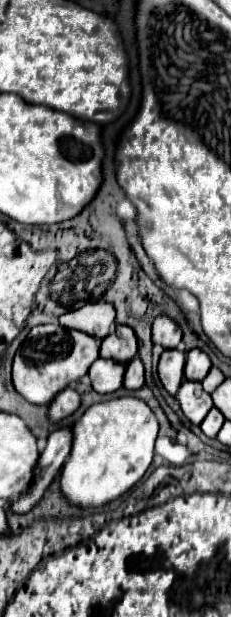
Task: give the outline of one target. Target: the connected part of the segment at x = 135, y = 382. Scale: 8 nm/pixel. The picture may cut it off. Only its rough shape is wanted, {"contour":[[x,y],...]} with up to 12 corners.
{"contour":[[141,359],[129,361],[123,387],[137,391],[145,383]]}

